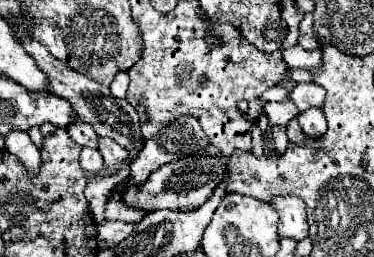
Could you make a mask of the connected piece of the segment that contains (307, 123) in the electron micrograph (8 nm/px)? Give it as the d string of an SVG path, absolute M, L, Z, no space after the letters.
M310 108L297 116L300 127L307 135L317 138L322 136L327 130L327 121L320 108Z

